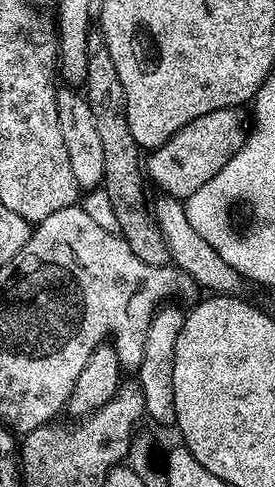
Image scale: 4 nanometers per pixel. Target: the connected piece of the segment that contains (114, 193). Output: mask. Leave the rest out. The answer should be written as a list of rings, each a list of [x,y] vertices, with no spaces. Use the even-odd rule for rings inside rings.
[[[93,31],[89,35],[87,50],[89,71],[85,82],[85,96],[97,123],[97,135],[101,135],[101,147],[105,147],[105,171],[101,188],[108,193],[113,212],[117,215],[120,228],[118,234],[129,243],[133,255],[150,265],[166,265],[171,261],[171,252],[167,250],[165,235],[155,221],[149,197],[147,201],[147,193],[143,190],[145,173],[141,168],[141,150],[133,139],[133,131],[129,131],[125,91],[121,87],[117,67],[113,67],[113,55],[109,55],[109,47],[102,32]]]

